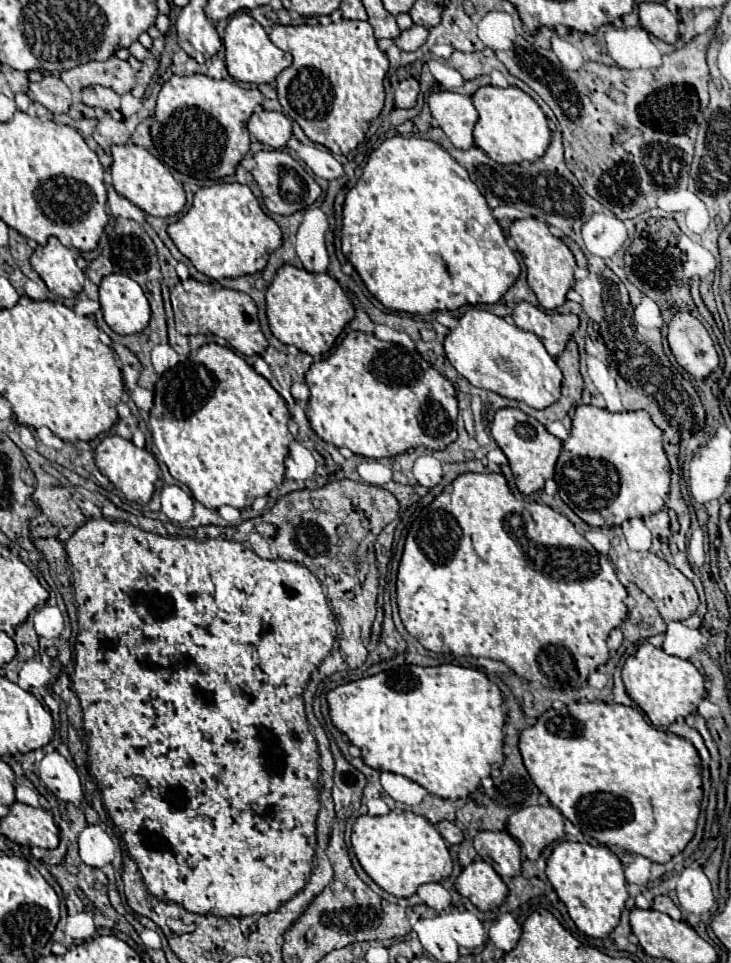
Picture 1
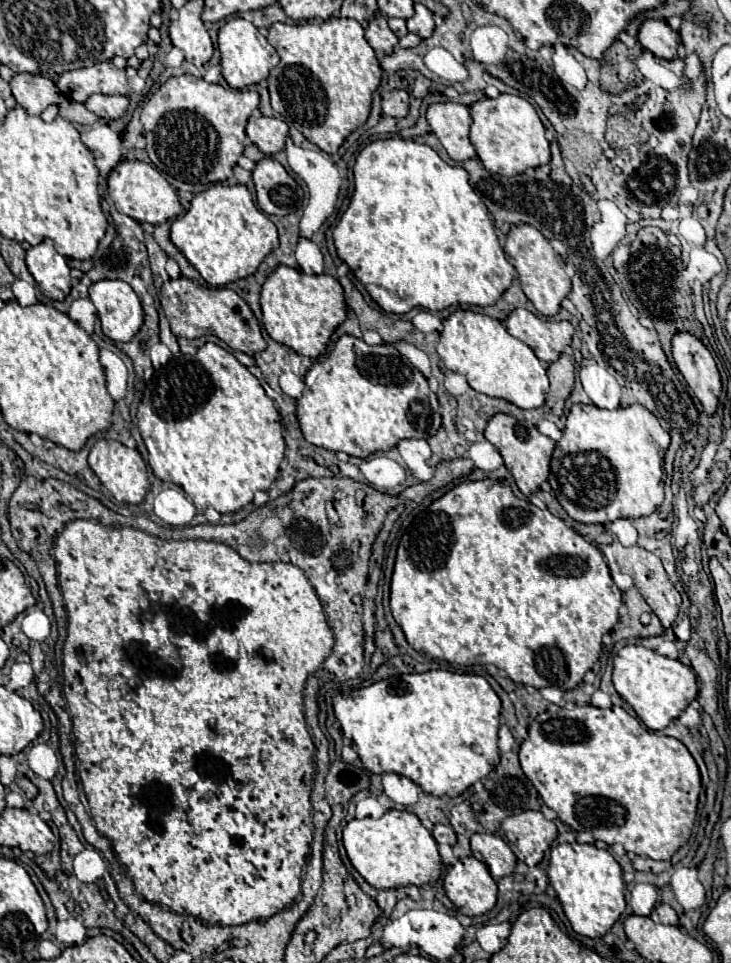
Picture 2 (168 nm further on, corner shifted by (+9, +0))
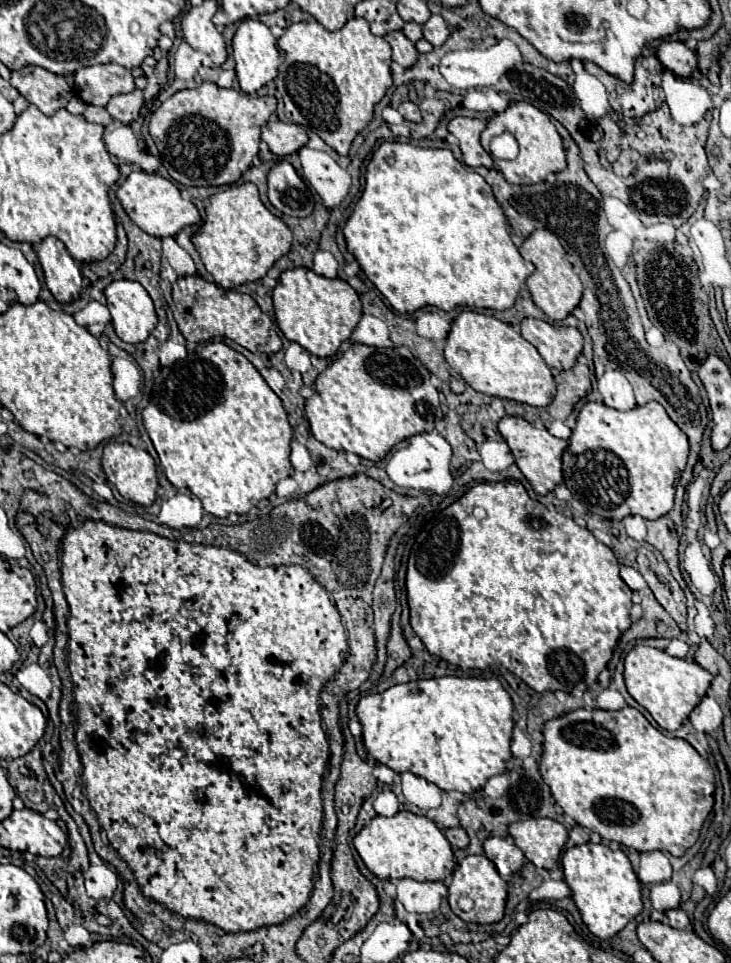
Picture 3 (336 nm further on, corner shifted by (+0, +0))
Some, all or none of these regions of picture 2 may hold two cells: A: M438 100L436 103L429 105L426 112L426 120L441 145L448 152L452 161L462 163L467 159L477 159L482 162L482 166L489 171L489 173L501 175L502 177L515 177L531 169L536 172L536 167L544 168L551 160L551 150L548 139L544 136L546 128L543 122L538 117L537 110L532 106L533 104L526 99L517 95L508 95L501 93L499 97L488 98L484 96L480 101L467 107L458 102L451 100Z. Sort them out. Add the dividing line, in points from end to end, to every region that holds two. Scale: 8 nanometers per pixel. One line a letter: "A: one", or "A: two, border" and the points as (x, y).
A: two, border (469, 108), (472, 119), (468, 128), (468, 137), (478, 157)

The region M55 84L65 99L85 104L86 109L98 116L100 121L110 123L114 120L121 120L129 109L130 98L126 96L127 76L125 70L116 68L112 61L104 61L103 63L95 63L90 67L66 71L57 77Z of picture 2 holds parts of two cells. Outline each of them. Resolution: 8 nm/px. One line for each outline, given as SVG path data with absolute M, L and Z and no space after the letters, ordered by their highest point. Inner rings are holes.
M112 61L95 63L90 67L66 71L55 81L65 99L85 104L94 94L127 95L125 70L116 68Z
M94 94L85 101L88 111L92 111L100 121L121 120L129 109L130 98L126 95L114 96Z

